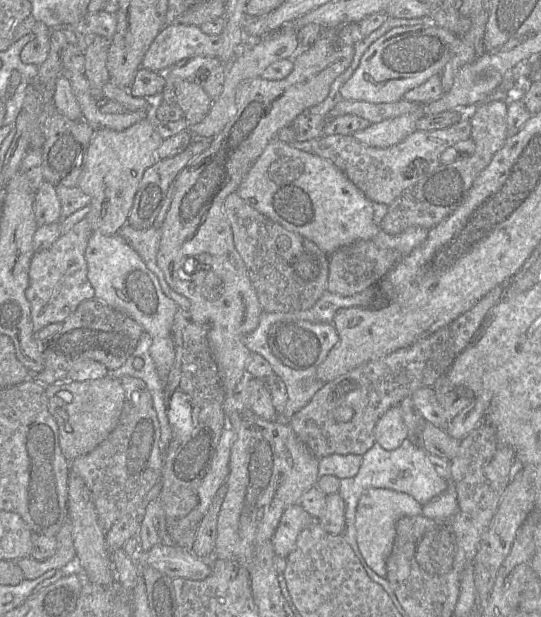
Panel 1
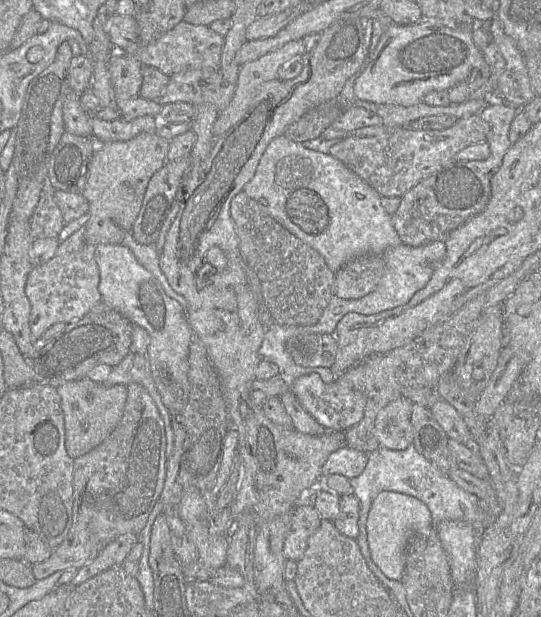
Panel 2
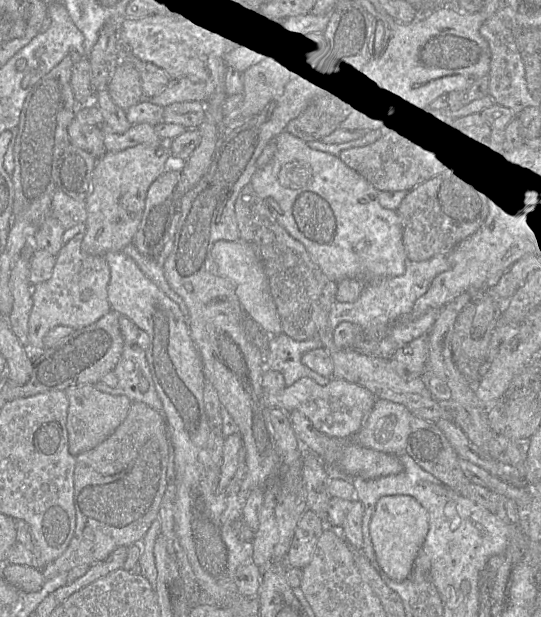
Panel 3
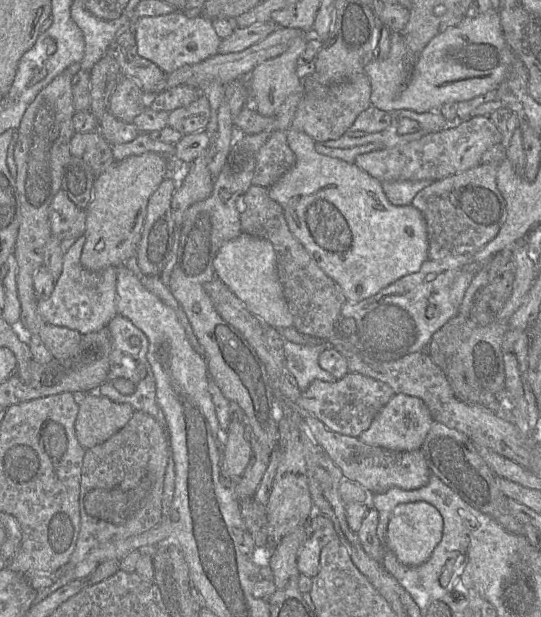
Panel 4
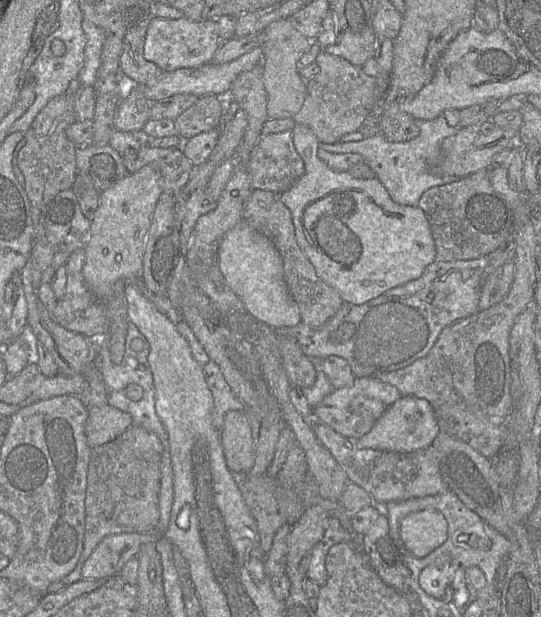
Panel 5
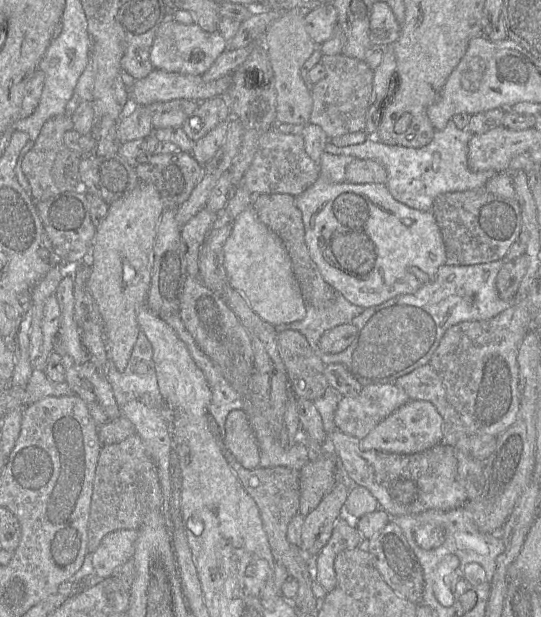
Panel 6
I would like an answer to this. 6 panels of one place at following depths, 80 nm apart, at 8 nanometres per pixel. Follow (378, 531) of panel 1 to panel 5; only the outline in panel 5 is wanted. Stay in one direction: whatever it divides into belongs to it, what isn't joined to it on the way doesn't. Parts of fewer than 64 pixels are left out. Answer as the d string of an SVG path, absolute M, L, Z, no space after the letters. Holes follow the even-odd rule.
M432 509L408 514L399 526L405 549L417 558L424 558L440 547L447 538L447 522Z

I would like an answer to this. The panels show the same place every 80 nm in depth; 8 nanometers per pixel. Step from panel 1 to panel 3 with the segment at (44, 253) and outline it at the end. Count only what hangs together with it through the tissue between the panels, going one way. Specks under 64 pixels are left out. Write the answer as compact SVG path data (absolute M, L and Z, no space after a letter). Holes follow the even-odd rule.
M80 231L62 246L49 280L32 285L32 309L28 327L31 355L40 355L43 352L43 338L52 328L59 325L73 329L84 328L112 310L108 300L109 265L104 255L90 255L82 251L84 235L85 233Z

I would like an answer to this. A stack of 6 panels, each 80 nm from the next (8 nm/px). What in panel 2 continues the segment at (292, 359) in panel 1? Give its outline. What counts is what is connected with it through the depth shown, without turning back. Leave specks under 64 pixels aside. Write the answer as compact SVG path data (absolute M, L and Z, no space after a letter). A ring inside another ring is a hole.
M305 334L291 337L286 350L293 361L302 367L330 368L336 357L335 334Z

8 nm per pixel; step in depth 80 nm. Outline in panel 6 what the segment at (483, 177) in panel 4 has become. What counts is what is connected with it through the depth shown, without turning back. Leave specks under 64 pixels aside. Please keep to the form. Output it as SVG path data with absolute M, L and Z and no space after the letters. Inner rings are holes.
M484 187L440 194L433 201L431 213L436 219L443 238L447 265L466 266L502 260L522 230L518 201L491 194Z

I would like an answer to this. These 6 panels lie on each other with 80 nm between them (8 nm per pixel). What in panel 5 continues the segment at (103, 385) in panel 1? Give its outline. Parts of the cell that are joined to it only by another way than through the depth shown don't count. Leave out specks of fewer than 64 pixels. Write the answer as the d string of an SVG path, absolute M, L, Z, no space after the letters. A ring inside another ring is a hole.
M109 403L87 409L85 435L87 444L91 448L115 440L133 424L130 414L111 406Z

